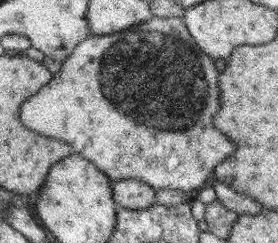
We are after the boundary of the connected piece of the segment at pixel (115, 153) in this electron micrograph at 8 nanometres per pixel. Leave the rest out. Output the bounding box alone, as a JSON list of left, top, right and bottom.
[20,17,236,194]

